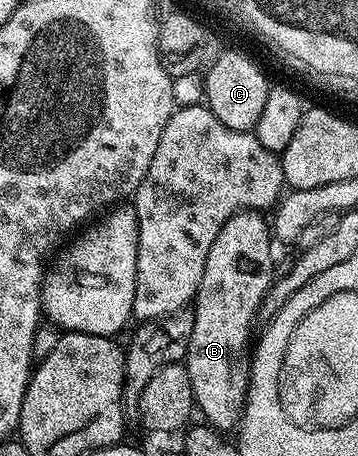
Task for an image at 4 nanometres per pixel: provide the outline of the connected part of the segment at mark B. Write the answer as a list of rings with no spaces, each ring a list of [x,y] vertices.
[[[241,211],[233,215],[223,225],[223,229],[219,229],[219,237],[215,237],[215,245],[211,245],[211,253],[207,253],[207,261],[203,265],[203,277],[199,281],[199,289],[195,296],[195,302],[191,307],[193,316],[193,328],[191,329],[191,341],[189,342],[189,351],[185,354],[184,365],[187,373],[191,377],[191,389],[193,390],[193,402],[196,410],[205,414],[204,422],[208,426],[222,432],[228,433],[229,430],[236,428],[241,421],[241,415],[245,412],[245,399],[248,398],[249,389],[249,368],[251,364],[251,340],[254,338],[255,331],[252,331],[253,322],[256,321],[257,315],[261,311],[261,303],[265,300],[265,294],[269,292],[269,288],[273,286],[275,278],[275,270],[273,271],[273,247],[269,244],[271,240],[270,224],[259,216],[262,214],[250,211]]]

